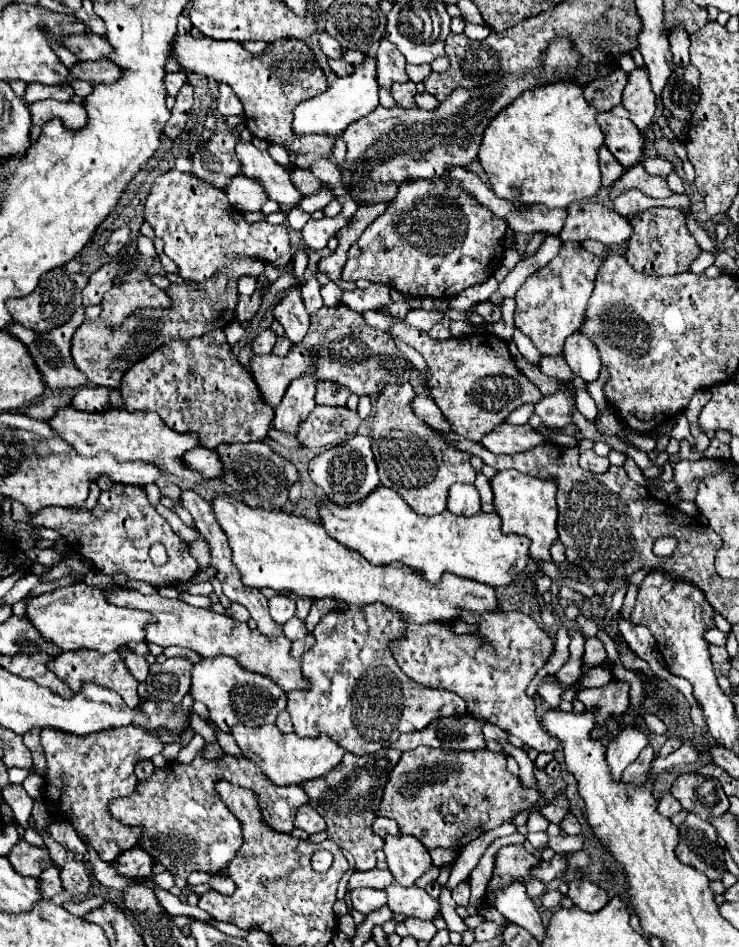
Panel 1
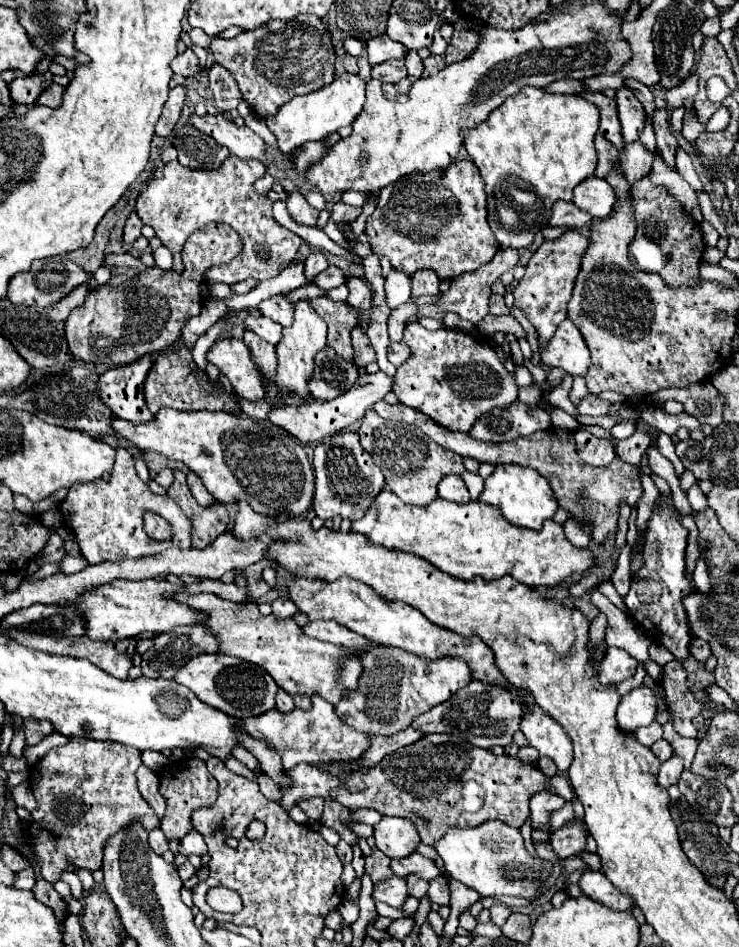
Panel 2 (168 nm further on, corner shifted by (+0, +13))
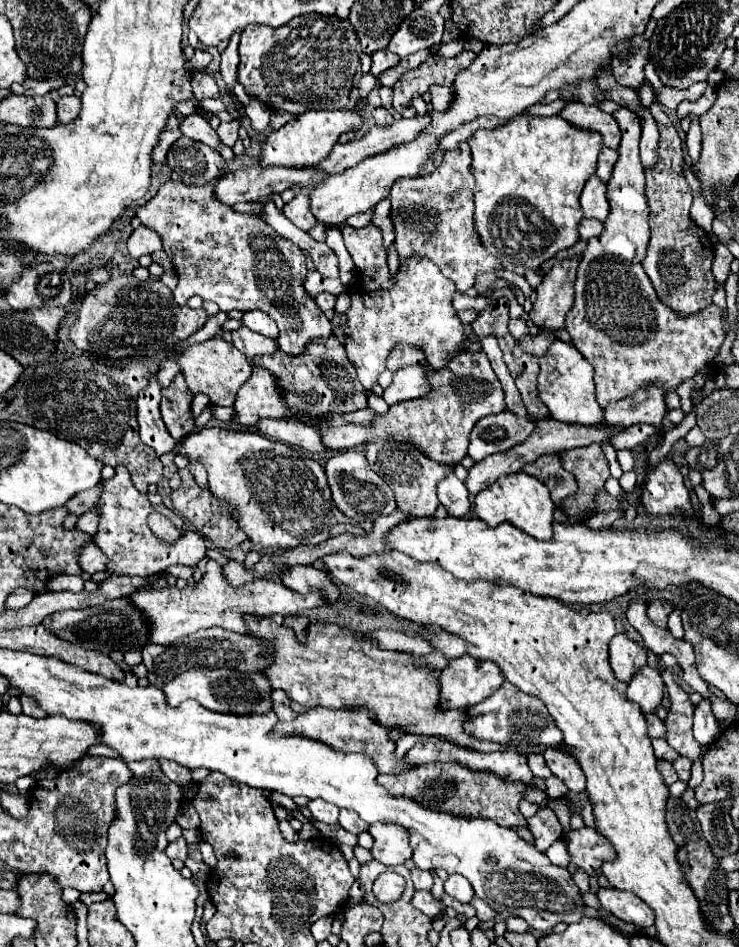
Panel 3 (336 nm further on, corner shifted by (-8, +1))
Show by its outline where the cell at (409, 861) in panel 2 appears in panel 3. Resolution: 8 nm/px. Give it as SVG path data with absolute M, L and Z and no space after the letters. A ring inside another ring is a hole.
M451 874L445 880L445 892L449 896L457 898L459 902L469 902L473 898L473 888L471 888L471 884L461 874Z

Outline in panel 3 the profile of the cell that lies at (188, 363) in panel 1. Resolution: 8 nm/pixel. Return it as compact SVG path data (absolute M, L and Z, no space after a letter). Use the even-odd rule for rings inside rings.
M177 374L173 382L167 388L163 388L161 398L161 416L169 434L175 440L181 440L185 434L195 432L195 416L191 412L191 402L193 394L187 388L185 376Z

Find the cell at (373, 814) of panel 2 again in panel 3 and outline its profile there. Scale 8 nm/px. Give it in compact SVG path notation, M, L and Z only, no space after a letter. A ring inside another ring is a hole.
M341 810L341 814L339 814L339 824L341 824L347 832L351 832L351 834L355 834L355 836L359 836L361 832L367 832L367 830L369 830L369 824L367 824L365 820L357 818L357 814L353 814L351 810Z

